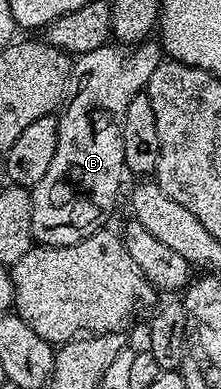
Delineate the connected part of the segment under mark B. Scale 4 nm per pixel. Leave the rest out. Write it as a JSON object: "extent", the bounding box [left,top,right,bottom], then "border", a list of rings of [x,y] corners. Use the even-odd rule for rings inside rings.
{"extent":[32,38,162,246],"border":[[[148,38],[142,44],[131,46],[105,46],[98,50],[79,53],[72,60],[72,73],[68,79],[68,90],[64,94],[64,103],[58,109],[58,150],[54,150],[54,159],[50,161],[50,167],[46,169],[46,175],[42,182],[38,182],[32,189],[32,238],[37,245],[45,244],[46,246],[74,246],[74,242],[82,242],[86,238],[93,236],[95,232],[101,231],[108,220],[108,215],[112,212],[112,207],[116,204],[116,195],[120,192],[120,179],[126,176],[124,166],[124,151],[122,150],[122,130],[126,122],[126,106],[135,96],[141,95],[147,89],[150,82],[150,74],[158,70],[162,62],[162,48],[155,39]]]}

